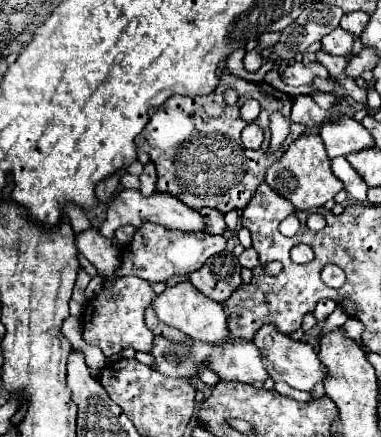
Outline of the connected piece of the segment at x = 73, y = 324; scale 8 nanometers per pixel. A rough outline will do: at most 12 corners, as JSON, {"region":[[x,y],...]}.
{"region":[[66,317],[62,335],[72,349],[82,351],[88,347],[82,341],[82,323],[76,317]]}

